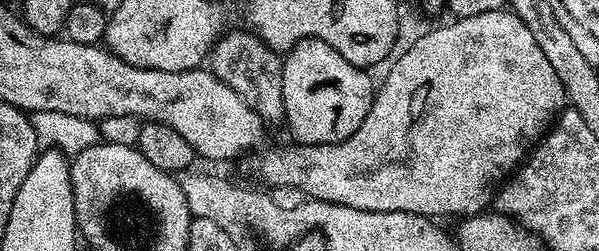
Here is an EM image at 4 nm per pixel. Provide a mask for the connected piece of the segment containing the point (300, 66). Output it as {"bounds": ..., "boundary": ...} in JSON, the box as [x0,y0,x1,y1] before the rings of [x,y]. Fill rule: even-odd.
{"bounds":[283,39,375,143],"boundary":[[[322,39],[299,41],[283,62],[284,122],[289,123],[297,143],[338,143],[363,125],[375,94],[375,83],[369,80],[368,70],[348,63]]]}

